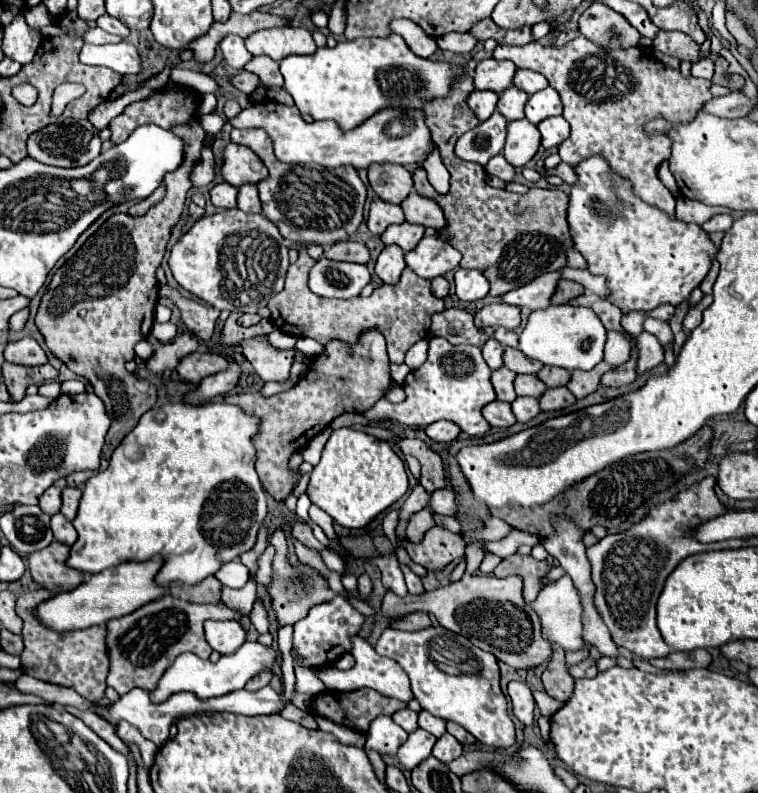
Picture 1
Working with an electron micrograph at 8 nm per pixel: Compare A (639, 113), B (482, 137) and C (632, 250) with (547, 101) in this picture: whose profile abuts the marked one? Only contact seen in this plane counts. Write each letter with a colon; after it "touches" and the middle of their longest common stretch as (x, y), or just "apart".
A: touches (559, 96)
B: apart
C: apart

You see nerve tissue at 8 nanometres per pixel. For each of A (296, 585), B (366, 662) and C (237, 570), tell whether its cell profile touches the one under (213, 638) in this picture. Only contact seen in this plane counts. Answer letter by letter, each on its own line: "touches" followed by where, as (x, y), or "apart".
A: apart
B: apart
C: apart

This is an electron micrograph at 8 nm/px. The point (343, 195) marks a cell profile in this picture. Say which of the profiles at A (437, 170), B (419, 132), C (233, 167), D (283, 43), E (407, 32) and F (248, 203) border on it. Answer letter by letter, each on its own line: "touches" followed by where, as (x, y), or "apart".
A: apart
B: touches (292, 162)
C: touches (258, 157)
D: apart
E: apart
F: touches (259, 198)

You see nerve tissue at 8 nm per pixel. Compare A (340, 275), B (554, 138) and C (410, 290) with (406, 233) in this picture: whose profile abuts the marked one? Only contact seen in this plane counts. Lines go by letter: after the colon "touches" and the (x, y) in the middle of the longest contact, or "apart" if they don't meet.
A: apart
B: apart
C: apart

